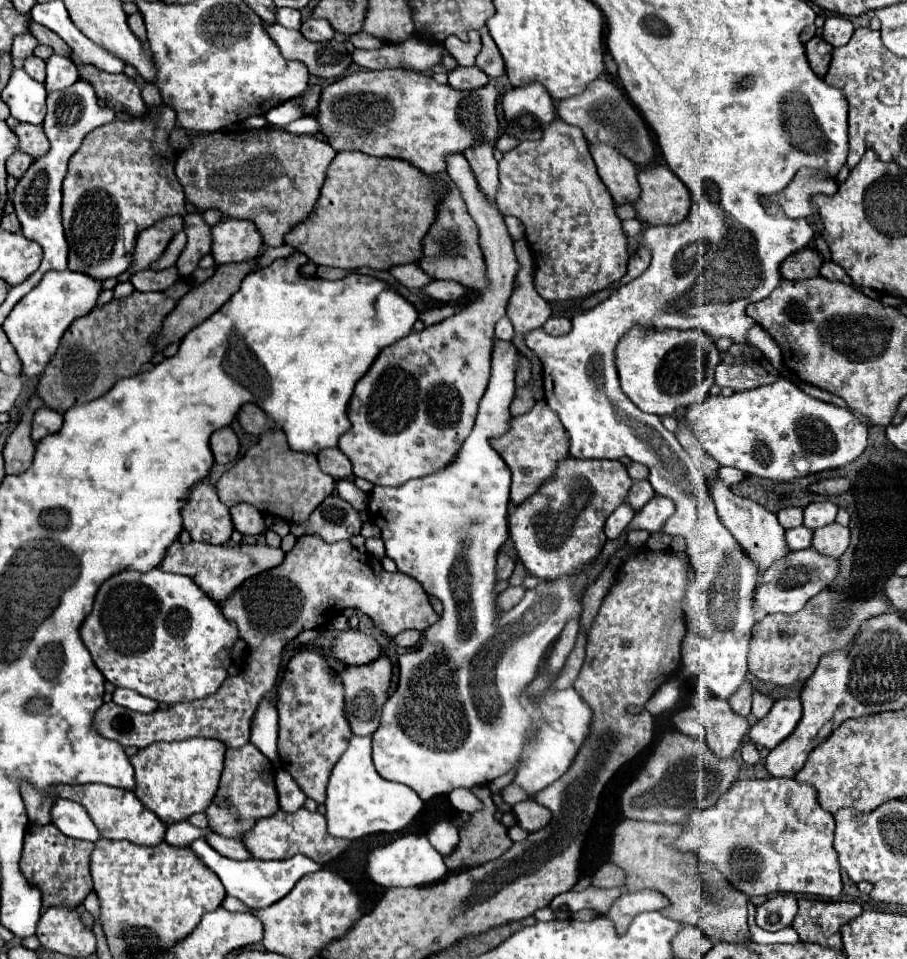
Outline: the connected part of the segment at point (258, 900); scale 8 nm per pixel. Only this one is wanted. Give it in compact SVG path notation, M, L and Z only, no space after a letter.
M201 836L197 838L193 844L191 844L193 852L213 870L217 872L217 876L221 878L225 890L229 896L241 900L247 908L265 908L265 906L271 906L275 904L277 900L281 900L283 896L287 896L291 892L291 888L305 876L305 874L311 874L311 872L317 872L321 870L321 866L317 862L313 862L311 858L303 856L303 854L297 854L289 860L245 860L245 862L237 862L237 860L231 860L231 858L225 858L221 856L219 852L215 852L207 838Z

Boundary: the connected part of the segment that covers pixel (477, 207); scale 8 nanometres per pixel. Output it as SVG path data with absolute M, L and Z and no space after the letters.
M451 154L445 158L447 172L461 198L465 200L471 218L479 228L479 246L483 250L487 262L487 278L489 288L479 294L475 304L463 308L455 316L425 328L423 332L411 332L409 336L397 340L395 344L387 346L381 356L373 362L367 374L357 382L353 398L349 402L349 420L351 430L339 438L339 448L349 456L353 464L353 474L357 478L369 480L375 486L401 486L407 480L429 476L441 468L445 468L457 456L461 444L471 434L475 424L477 406L481 396L485 394L489 382L489 364L491 364L491 350L495 342L493 328L501 316L505 316L507 302L513 294L515 276L521 270L521 264L513 252L513 240L509 238L507 226L497 204L489 202L481 192L475 174L465 160L463 154Z

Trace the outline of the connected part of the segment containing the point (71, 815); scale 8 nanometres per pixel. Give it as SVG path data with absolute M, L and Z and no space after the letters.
M55 800L51 816L53 816L53 824L57 828L61 828L63 834L69 838L91 840L91 842L95 842L99 838L99 832L95 828L95 824L89 820L89 814L77 802Z

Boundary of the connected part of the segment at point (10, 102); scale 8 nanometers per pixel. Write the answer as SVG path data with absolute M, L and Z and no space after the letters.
M15 68L7 86L1 90L1 98L9 106L11 116L35 126L41 126L45 120L45 96L45 86L29 78L23 68Z

